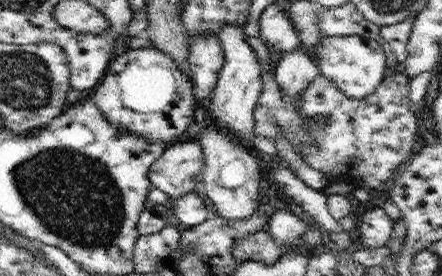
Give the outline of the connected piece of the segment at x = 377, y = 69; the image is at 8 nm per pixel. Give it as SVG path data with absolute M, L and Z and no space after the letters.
M359 35L327 36L315 50L318 69L332 80L345 96L362 99L375 92L386 75L386 54L378 41Z

